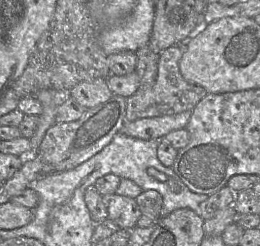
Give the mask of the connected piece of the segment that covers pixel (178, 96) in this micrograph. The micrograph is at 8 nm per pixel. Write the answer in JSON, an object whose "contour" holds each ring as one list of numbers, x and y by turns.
{"contour":[[184,43,170,46,159,54,157,76,150,86,140,87,135,94,126,97,126,121,133,122,142,118,174,115,192,111,208,94,198,85,186,81,180,73,179,62,184,51]]}

